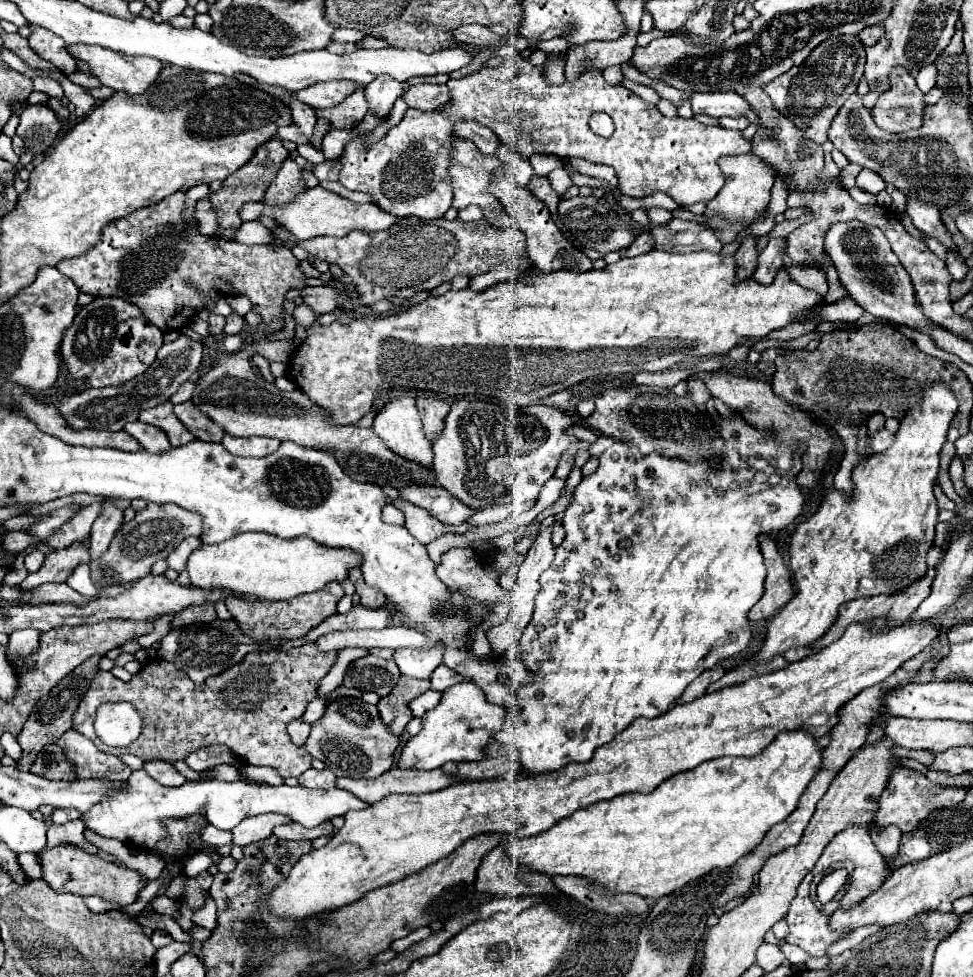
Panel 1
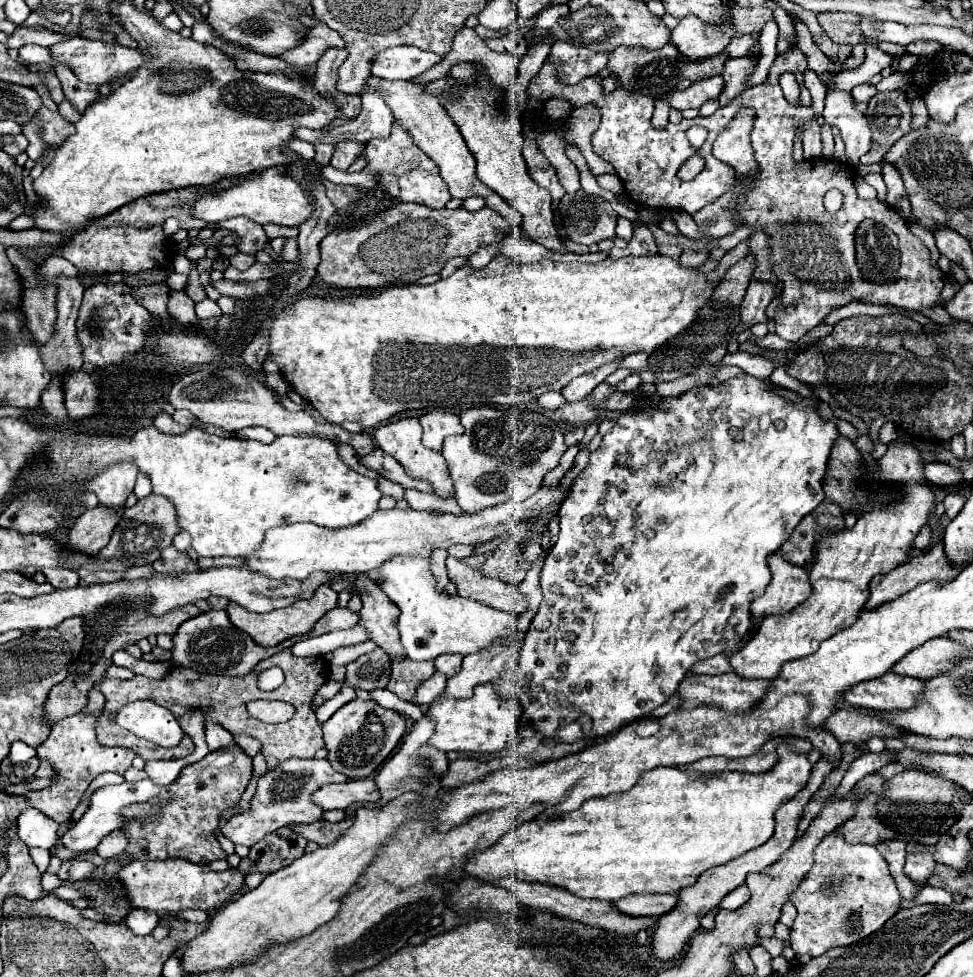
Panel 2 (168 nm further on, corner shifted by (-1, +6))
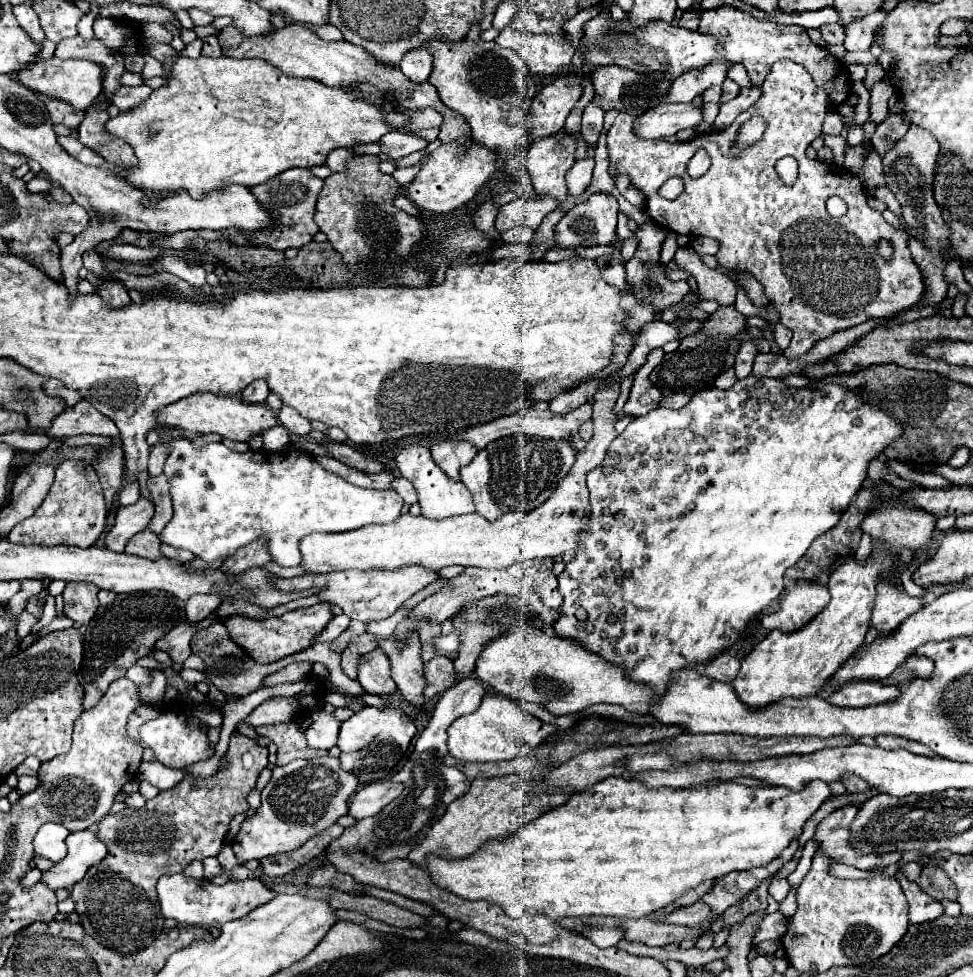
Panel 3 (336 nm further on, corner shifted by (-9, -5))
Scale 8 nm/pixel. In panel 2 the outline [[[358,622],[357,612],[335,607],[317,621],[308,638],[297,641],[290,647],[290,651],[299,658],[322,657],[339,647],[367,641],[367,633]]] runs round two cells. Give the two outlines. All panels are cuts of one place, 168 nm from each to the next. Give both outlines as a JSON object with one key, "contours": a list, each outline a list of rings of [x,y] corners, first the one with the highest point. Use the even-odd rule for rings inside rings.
{"contours":[[[[335,607],[328,611],[327,614],[314,626],[310,631],[310,636],[323,635],[324,633],[335,632],[337,630],[353,629],[359,622],[358,613],[353,613],[348,608]]],[[[357,624],[353,629],[337,630],[335,632],[324,633],[318,636],[303,637],[290,647],[291,653],[295,657],[322,657],[339,647],[355,645],[367,641],[368,636],[361,625]]]]}

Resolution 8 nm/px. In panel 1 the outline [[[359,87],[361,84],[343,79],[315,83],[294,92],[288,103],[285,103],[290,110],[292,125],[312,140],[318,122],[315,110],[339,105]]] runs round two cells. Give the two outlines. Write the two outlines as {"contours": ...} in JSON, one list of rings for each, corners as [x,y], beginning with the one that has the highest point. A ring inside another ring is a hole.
{"contours":[[[[347,79],[326,81],[294,92],[294,98],[315,110],[326,109],[339,105],[359,87],[361,84]]],[[[294,95],[285,103],[290,110],[292,125],[302,131],[302,134],[309,140],[312,140],[312,135],[318,122],[315,109],[307,106],[306,103],[298,102]]]]}

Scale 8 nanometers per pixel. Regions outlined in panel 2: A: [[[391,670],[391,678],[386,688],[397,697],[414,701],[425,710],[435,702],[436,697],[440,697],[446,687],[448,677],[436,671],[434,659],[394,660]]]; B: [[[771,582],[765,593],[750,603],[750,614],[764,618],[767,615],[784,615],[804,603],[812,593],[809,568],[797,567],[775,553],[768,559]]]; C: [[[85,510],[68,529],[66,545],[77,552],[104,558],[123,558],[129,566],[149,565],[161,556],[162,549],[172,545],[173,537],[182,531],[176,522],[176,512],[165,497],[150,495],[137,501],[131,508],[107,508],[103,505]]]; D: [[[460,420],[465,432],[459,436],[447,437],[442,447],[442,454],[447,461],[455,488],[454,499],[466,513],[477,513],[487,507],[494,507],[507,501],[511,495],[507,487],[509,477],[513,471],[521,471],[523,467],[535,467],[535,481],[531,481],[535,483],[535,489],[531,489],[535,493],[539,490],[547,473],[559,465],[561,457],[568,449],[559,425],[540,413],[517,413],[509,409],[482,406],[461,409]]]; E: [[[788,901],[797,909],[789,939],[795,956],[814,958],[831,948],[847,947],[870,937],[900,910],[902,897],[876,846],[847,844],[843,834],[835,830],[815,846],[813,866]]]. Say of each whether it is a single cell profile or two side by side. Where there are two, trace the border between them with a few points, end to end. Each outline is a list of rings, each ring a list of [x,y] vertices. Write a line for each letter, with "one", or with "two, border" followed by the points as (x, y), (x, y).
A: two, border (436, 671), (416, 690), (413, 700)
B: one
C: two, border (124, 508), (107, 544), (98, 554)
D: one
E: one

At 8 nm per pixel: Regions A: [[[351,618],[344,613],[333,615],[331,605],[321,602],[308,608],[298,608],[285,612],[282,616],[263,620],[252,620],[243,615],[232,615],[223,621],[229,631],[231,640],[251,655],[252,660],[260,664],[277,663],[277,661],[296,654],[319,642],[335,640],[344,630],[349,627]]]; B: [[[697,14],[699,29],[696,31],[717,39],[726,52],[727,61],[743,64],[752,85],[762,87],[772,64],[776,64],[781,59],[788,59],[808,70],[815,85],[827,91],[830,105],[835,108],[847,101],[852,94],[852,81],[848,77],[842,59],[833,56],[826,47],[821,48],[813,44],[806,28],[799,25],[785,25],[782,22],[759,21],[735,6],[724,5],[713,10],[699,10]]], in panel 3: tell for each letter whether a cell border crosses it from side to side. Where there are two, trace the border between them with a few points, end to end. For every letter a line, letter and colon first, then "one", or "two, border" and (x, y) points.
A: two, border (334, 615), (311, 642), (312, 644)
B: one

